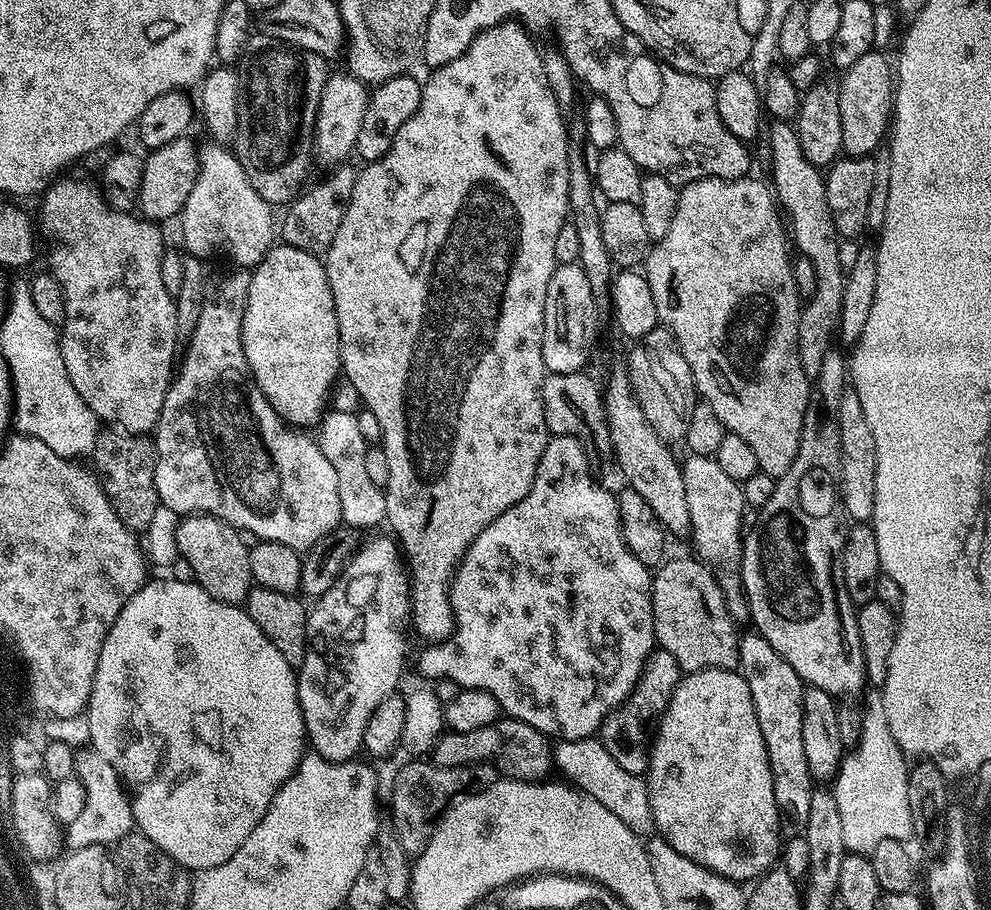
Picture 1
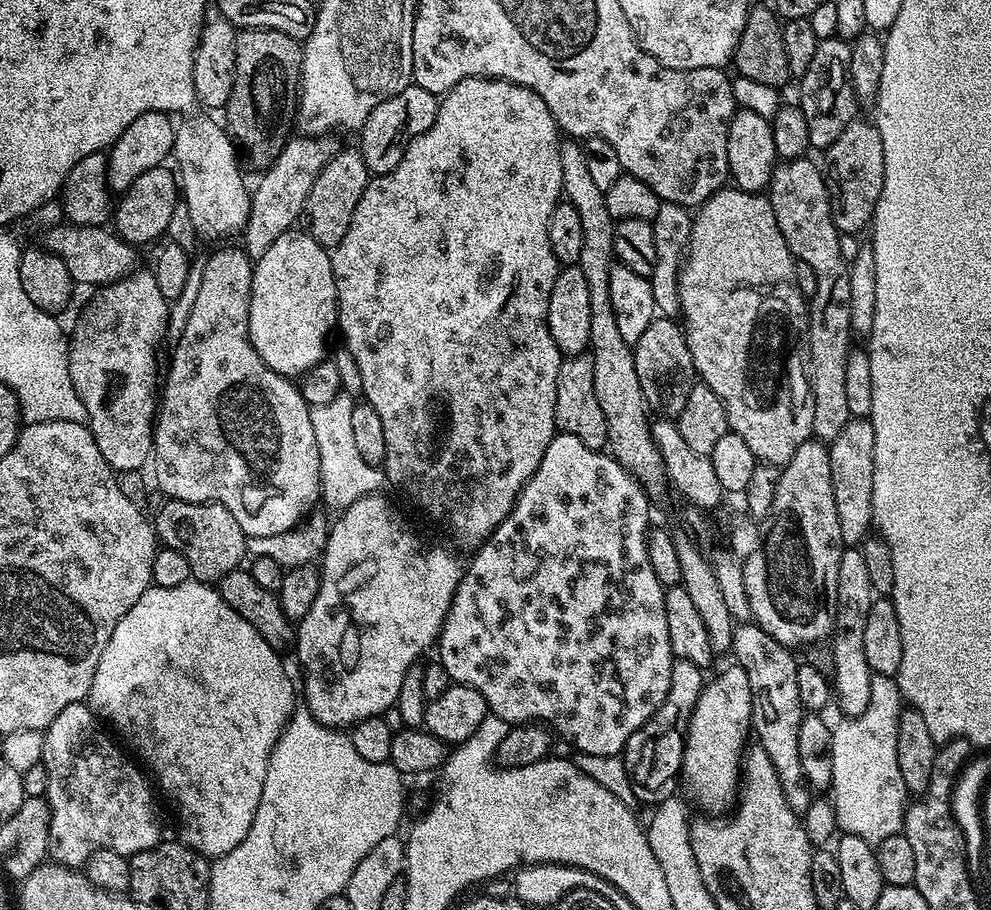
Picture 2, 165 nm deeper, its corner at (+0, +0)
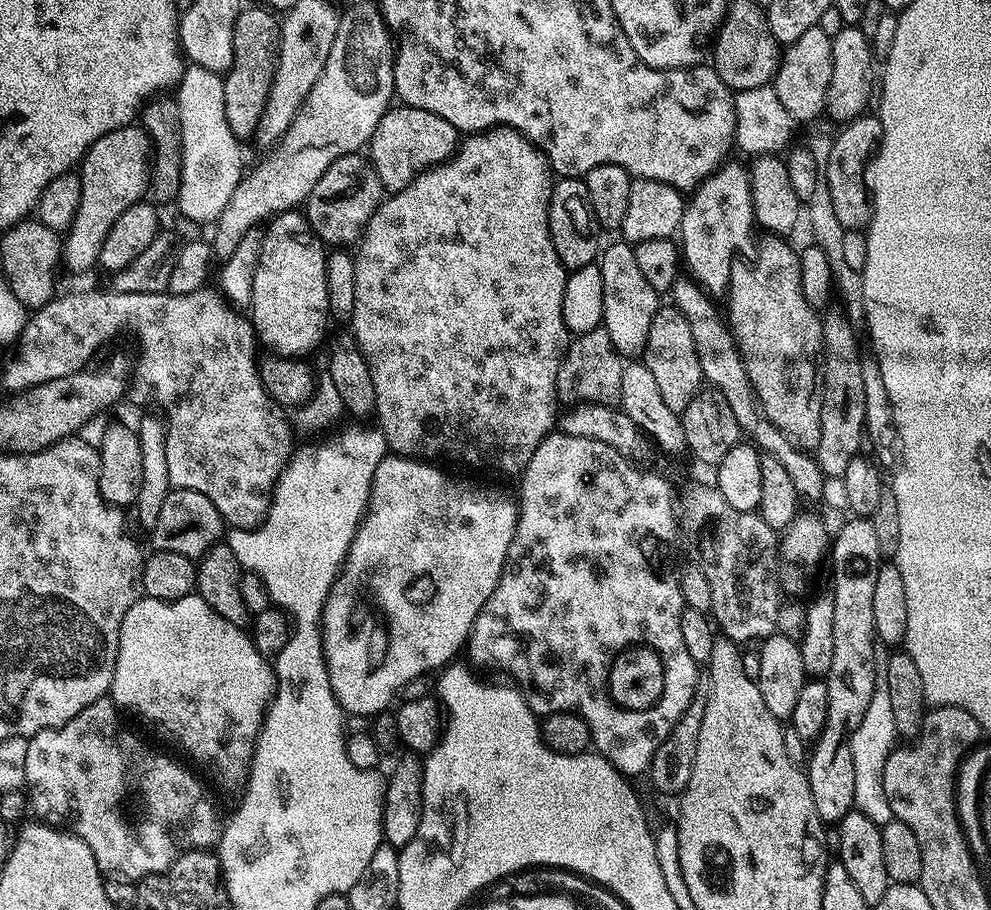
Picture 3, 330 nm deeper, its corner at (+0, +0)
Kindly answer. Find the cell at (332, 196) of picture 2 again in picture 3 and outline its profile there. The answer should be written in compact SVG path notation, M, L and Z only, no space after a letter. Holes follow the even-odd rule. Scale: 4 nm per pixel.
M363 155L338 157L334 162L330 162L330 166L326 166L326 174L318 178L314 190L310 190L308 195L306 215L312 233L325 246L355 245L363 236L368 219L374 214L385 192L378 174Z

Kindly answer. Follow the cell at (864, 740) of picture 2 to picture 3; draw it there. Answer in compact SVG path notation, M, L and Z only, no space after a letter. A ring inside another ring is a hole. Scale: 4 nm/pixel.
M883 662L877 663L874 686L874 698L870 698L866 718L862 718L858 730L854 730L854 734L848 739L848 749L850 758L854 758L855 811L866 814L870 822L883 826L890 823L894 817L890 810L890 802L886 798L882 774L886 770L886 758L890 758L892 749L898 744L894 713L890 707L890 694L886 683L886 666Z

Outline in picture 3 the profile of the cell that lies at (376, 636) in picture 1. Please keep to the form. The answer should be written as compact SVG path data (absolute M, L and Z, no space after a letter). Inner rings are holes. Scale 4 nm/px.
M388 454L385 455L382 462L378 462L378 466L376 468L371 469L372 486L368 490L368 505L366 507L366 511L362 516L360 524L356 527L356 533L352 538L352 544L348 547L348 554L344 557L343 565L337 575L336 580L332 583L332 588L328 591L328 596L324 599L324 608L320 614L319 635L322 637L324 666L328 671L328 678L330 680L330 686L332 687L334 698L340 703L340 707L344 709L345 713L352 715L353 712L353 714L356 716L368 716L367 718L375 717L377 714L385 711L389 705L391 705L388 703L390 703L392 699L397 699L397 697L400 696L402 686L406 686L406 682L410 682L410 678L418 678L419 676L425 674L435 673L437 670L443 669L449 662L455 661L457 657L459 657L456 655L458 655L459 652L461 655L462 649L465 647L465 645L467 645L468 635L472 633L474 622L478 618L478 614L482 610L482 606L486 602L486 598L488 598L490 594L494 592L494 586L498 584L498 578L504 569L504 563L508 557L508 547L510 546L512 535L516 529L516 514L518 511L517 501L513 499L513 497L511 500L511 498L504 492L491 492L491 490L488 488L471 488L471 486L468 484L455 484L455 482L452 481L451 478L448 477L447 474L440 468L443 467L437 466L432 462L423 462L420 460L413 460L406 456Z

